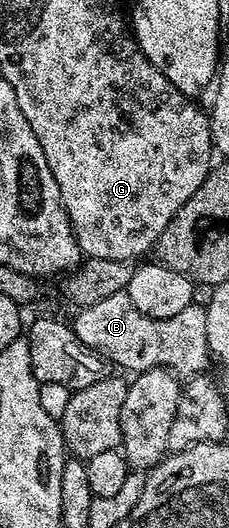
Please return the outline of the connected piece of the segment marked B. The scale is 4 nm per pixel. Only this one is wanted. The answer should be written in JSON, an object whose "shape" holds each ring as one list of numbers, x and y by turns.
{"shape":[[123,291,108,295,108,299,100,299,100,303,81,306,75,312,78,314,72,320,72,328,80,343,101,355,111,366,131,369,131,374,149,369,169,369,178,375,198,375,211,368,212,358,205,310,197,305,192,303,168,319,156,319,140,312]]}

